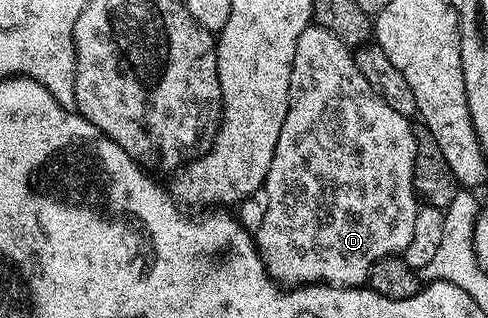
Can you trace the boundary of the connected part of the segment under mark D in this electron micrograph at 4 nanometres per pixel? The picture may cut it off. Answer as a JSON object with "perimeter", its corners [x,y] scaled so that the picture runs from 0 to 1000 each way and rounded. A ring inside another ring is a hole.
{"perimeter":[[[639,82],[623,94],[617,119],[609,126],[609,170],[600,170],[600,208],[596,211],[596,242],[592,245],[592,346],[584,358],[584,396],[576,396],[576,434],[568,434],[568,472],[559,484],[559,509],[551,522],[551,547],[547,550],[547,575],[543,601],[551,623],[551,660],[543,673],[543,698],[535,698],[535,711],[520,733],[523,764],[529,777],[531,799],[539,811],[541,830],[549,833],[553,852],[568,871],[570,890],[580,899],[619,899],[623,893],[678,893],[684,906],[732,906],[754,890],[760,865],[760,840],[781,811],[791,805],[816,805],[826,796],[830,774],[838,774],[838,748],[846,748],[846,698],[850,695],[850,670],[855,664],[855,619],[850,613],[850,588],[846,585],[846,509],[850,506],[850,406],[844,381],[832,365],[814,358],[814,346],[805,346],[805,333],[797,333],[770,289],[768,274],[748,245],[748,233],[740,233],[740,220],[732,208],[721,154],[699,132],[699,119],[691,119],[691,107],[682,107],[674,94]]]}

